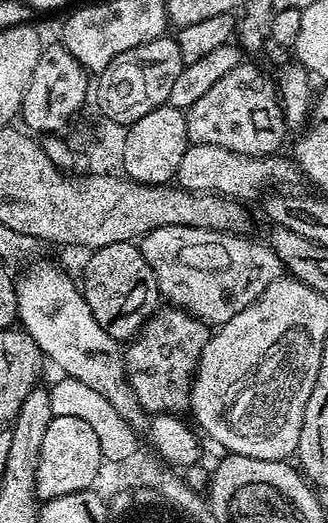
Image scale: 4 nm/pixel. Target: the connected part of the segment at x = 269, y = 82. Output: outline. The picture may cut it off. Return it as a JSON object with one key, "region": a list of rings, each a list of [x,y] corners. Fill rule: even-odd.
{"region":[[[242,63],[235,66],[219,83],[185,113],[187,135],[194,145],[214,145],[248,157],[267,157],[278,152],[287,134],[285,113],[277,96],[274,78],[268,77],[257,65]]]}

